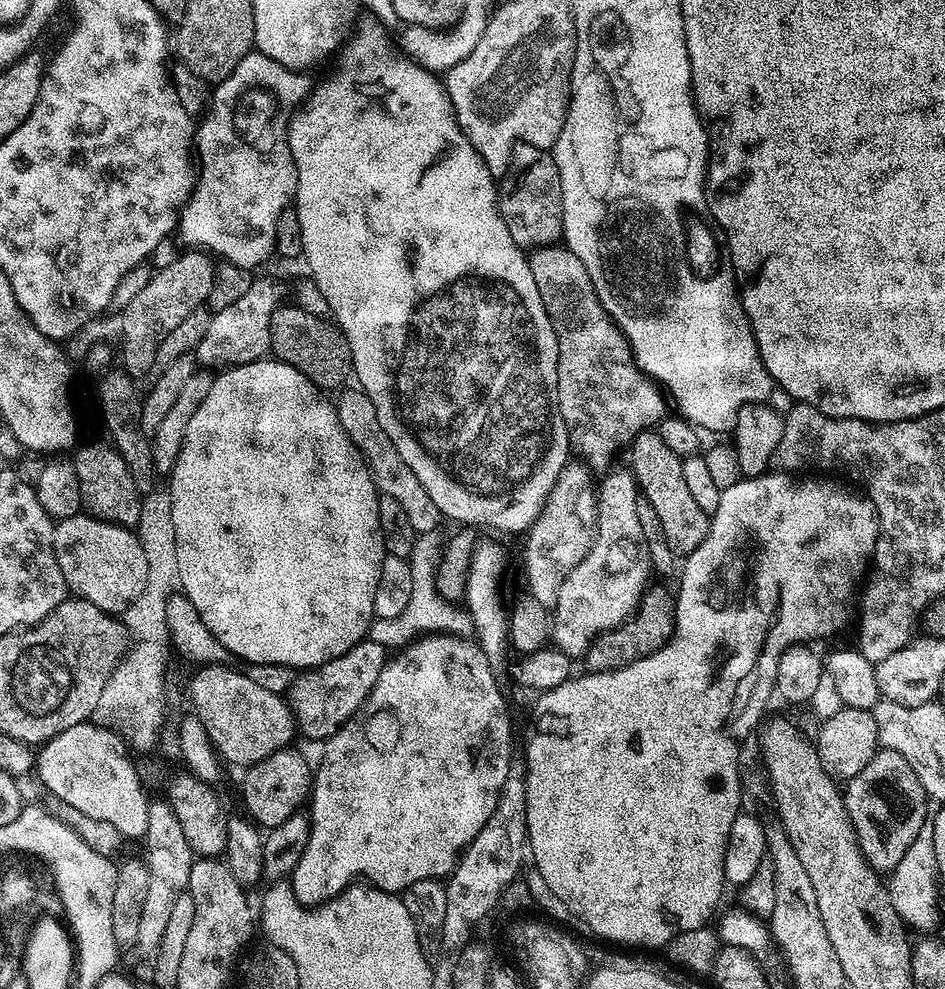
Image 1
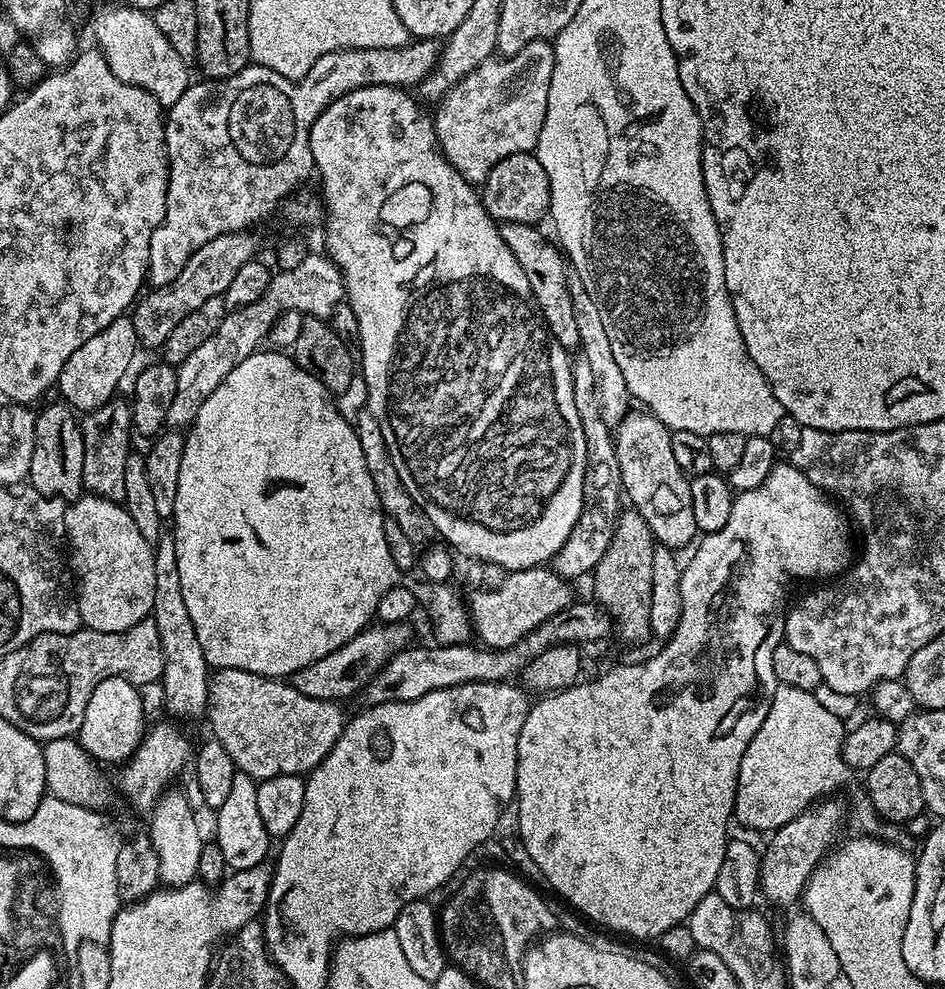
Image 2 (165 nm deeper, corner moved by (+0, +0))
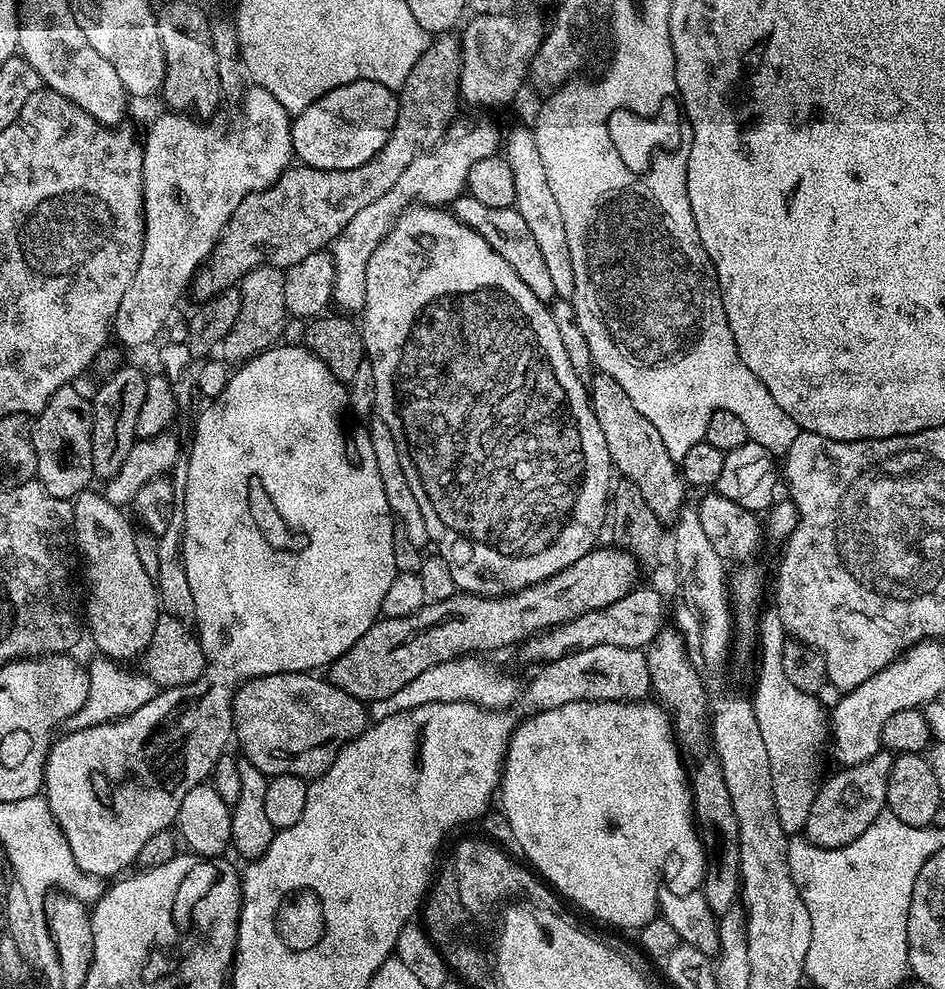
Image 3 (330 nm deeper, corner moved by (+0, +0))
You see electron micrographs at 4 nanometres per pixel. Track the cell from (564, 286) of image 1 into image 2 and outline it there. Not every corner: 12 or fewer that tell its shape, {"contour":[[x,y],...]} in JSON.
{"contour":[[501,223],[550,334],[580,335],[557,241],[535,224]]}

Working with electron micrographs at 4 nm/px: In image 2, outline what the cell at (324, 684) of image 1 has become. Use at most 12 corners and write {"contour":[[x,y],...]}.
{"contour":[[573,602],[509,648],[471,643],[395,652],[365,705],[508,682],[559,644],[604,640],[614,625]]}

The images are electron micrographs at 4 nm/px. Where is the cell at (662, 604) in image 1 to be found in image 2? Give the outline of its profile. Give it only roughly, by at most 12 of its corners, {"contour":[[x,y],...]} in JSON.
{"contour":[[621,511],[594,570],[595,603],[628,644],[652,636],[657,542]]}

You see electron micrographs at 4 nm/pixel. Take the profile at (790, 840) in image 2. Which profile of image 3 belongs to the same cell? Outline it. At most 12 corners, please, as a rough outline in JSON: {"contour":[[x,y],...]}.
{"contour":[[893,753],[841,767],[815,789],[802,831],[854,842],[885,811]]}

